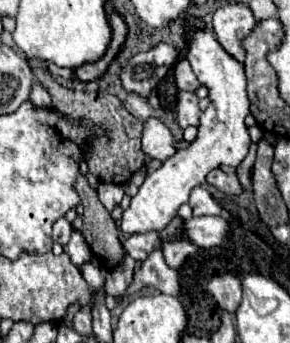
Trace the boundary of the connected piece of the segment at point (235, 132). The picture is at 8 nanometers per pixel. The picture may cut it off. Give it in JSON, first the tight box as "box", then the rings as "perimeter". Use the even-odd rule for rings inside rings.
{"box":[121,30,251,234],"perimeter":[[[197,30],[191,36],[185,56],[191,62],[191,68],[197,74],[199,82],[209,88],[211,106],[201,114],[197,140],[189,148],[165,160],[161,168],[151,172],[147,180],[143,182],[143,186],[139,188],[137,196],[131,198],[131,206],[123,212],[123,218],[121,218],[121,230],[127,234],[163,230],[177,214],[177,208],[187,202],[191,186],[203,184],[205,176],[221,164],[237,168],[247,156],[251,146],[251,138],[245,126],[245,116],[249,114],[249,98],[245,92],[243,66],[235,62],[235,58],[231,58],[219,46],[211,30]]]}

